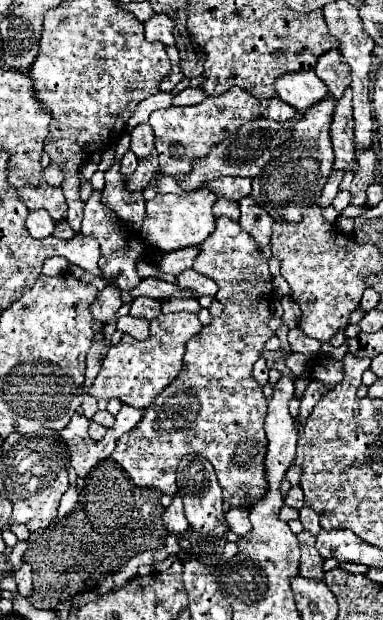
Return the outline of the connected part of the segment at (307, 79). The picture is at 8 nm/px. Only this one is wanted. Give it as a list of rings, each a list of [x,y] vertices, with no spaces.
[[[313,70],[283,74],[275,80],[275,88],[277,88],[277,96],[287,104],[291,104],[293,108],[297,108],[299,112],[305,112],[317,100],[331,96],[323,80],[317,78]]]

